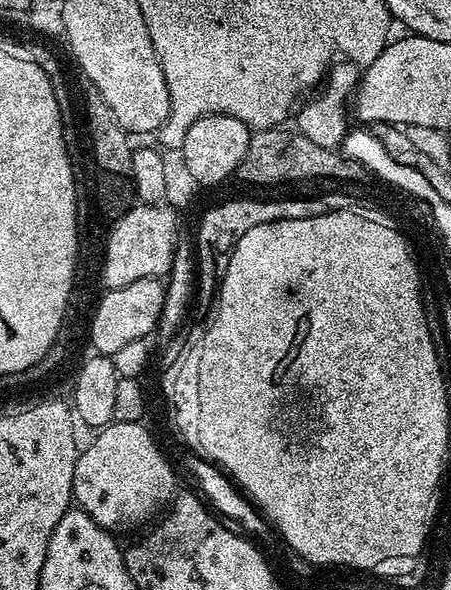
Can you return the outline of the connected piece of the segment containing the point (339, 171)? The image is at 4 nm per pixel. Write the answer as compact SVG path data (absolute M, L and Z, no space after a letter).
M271 128L251 133L248 152L238 165L237 177L254 186L278 186L281 182L306 182L309 178L358 178L364 170L354 159L346 158L337 149L320 148L297 129Z

